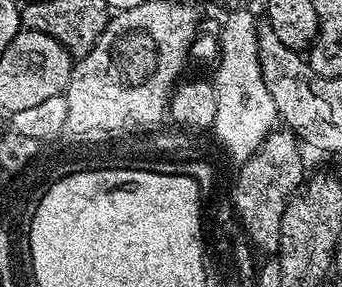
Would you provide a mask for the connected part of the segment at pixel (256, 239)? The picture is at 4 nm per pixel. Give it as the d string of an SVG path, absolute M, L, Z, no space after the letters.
M274 129L259 149L239 166L234 191L238 217L249 237L247 240L259 251L277 252L281 241L282 213L288 200L303 184L304 159L301 142L287 129Z

